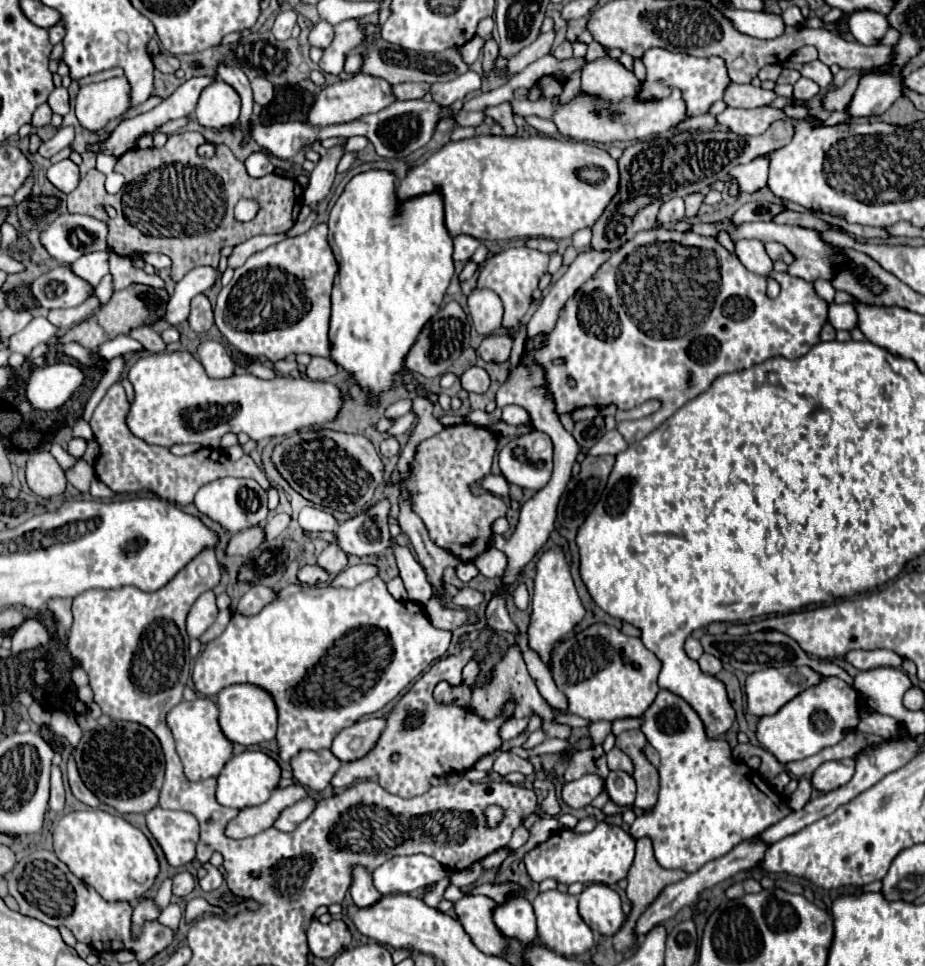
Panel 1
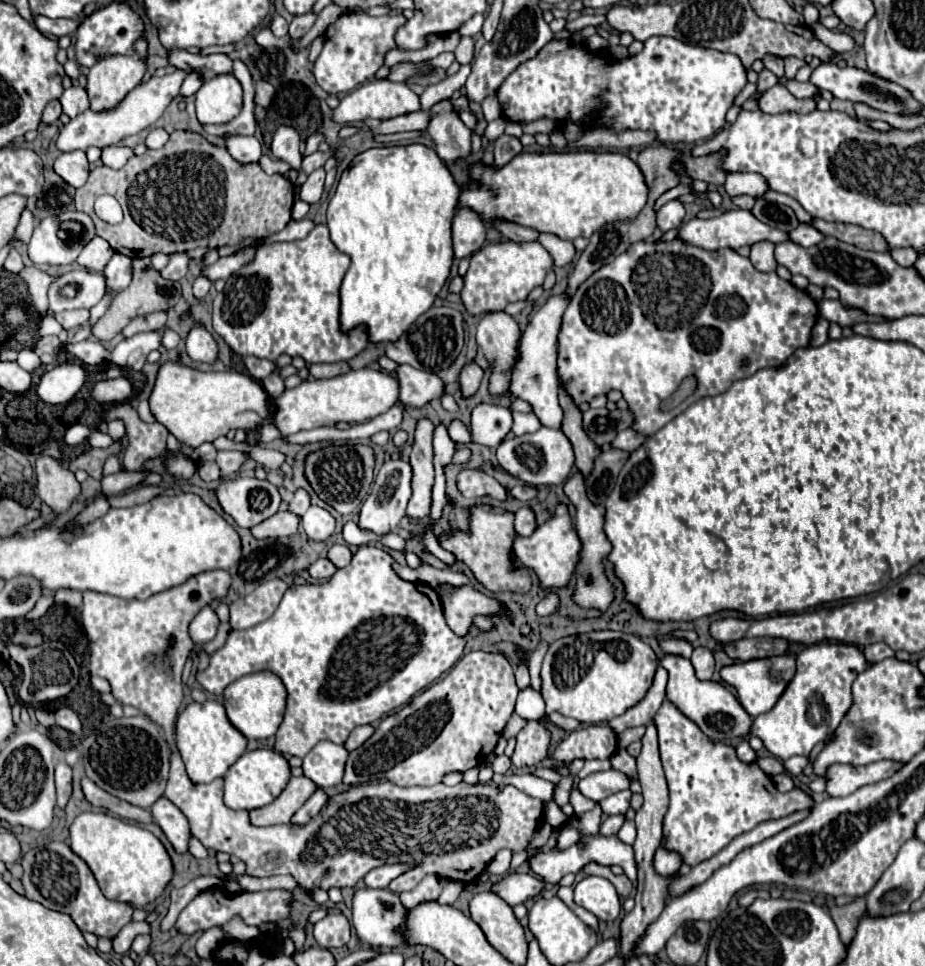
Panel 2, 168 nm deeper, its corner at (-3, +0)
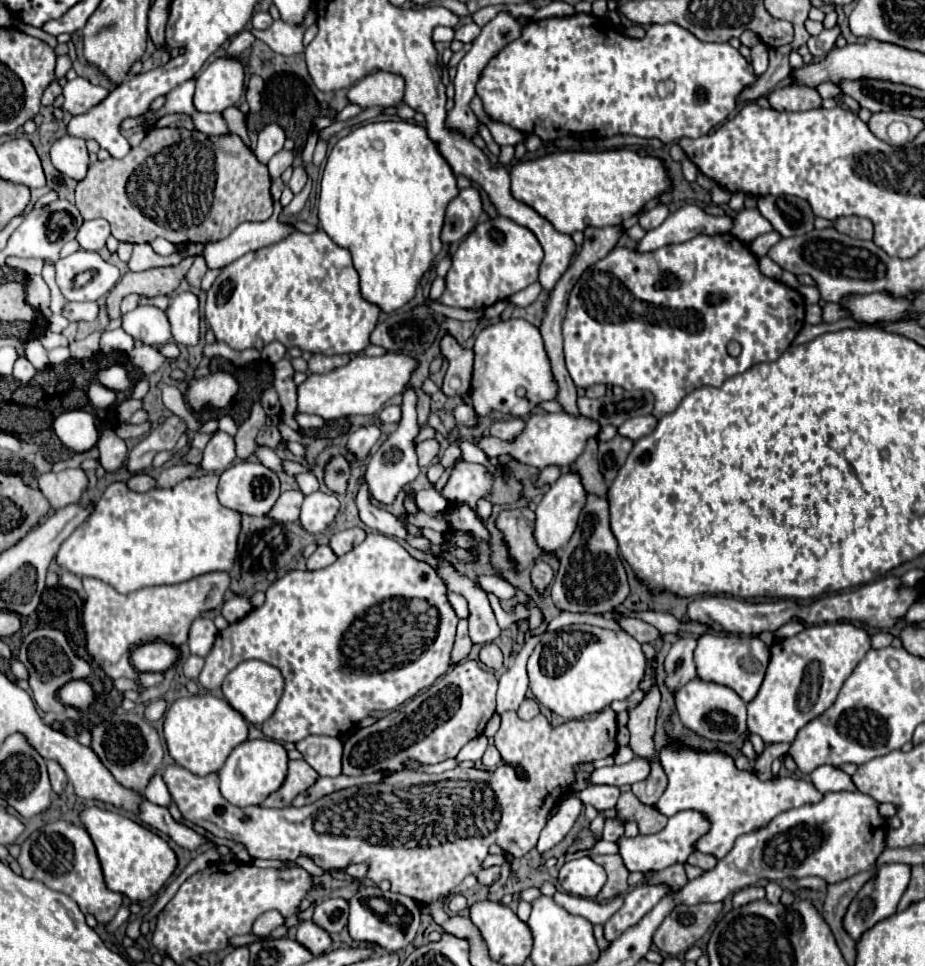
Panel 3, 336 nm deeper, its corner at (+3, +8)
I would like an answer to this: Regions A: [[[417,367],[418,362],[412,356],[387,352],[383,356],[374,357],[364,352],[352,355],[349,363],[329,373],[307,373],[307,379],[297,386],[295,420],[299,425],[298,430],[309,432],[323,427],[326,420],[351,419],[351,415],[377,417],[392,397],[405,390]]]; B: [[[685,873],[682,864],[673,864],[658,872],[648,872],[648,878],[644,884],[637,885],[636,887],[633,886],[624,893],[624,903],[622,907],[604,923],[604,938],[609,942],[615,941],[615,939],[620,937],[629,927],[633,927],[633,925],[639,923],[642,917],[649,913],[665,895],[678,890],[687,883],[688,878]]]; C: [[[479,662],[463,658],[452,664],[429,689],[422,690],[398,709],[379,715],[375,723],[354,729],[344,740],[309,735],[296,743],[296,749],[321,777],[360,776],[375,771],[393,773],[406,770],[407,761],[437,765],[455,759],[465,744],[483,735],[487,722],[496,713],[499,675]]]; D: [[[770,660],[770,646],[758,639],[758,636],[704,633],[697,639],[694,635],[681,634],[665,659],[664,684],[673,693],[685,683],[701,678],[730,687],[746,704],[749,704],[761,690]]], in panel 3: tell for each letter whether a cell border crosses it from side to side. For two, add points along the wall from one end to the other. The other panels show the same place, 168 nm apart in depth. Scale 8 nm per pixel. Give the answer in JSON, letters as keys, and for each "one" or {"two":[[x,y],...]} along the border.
{"A":{"two":[[296,410],[316,414],[325,420]]},"B":{"two":[[645,882],[665,882],[669,886],[670,891]]},"C":{"two":[[343,740],[341,754],[342,773]]},"D":{"two":[[698,639],[693,651],[693,660],[698,677]]}}

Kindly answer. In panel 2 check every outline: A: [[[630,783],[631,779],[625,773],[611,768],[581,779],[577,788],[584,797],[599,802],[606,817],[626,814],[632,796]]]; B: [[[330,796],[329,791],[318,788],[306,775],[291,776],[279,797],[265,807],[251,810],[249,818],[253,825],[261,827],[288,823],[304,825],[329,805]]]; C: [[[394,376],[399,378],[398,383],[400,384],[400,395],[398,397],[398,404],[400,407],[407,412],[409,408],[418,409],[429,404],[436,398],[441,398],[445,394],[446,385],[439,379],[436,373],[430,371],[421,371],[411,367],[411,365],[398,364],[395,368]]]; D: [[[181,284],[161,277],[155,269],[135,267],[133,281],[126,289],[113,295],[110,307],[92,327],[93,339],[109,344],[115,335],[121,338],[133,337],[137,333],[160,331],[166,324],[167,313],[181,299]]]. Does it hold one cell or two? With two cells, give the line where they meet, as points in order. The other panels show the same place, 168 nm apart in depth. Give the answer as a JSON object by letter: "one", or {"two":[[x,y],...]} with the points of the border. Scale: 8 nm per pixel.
{"A":{"two":[[629,789],[618,790],[598,801]]},"B":{"two":[[317,787],[292,815],[290,822]]},"C":"one","D":{"two":[[165,312],[154,311],[134,316],[121,330],[120,336]]}}

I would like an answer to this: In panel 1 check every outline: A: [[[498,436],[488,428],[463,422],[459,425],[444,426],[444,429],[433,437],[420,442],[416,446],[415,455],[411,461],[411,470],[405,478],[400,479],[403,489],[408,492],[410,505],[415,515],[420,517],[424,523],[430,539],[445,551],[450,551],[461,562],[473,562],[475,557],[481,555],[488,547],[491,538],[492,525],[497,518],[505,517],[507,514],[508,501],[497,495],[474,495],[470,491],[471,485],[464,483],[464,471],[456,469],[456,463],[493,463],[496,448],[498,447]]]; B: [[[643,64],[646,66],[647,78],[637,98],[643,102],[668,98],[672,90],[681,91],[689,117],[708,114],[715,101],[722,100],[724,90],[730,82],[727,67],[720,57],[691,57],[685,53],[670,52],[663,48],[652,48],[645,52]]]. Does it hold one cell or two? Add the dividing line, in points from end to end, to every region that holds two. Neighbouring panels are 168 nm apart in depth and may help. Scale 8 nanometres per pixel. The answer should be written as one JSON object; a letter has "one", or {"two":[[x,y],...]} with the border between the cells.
{"A":"one","B":"one"}

